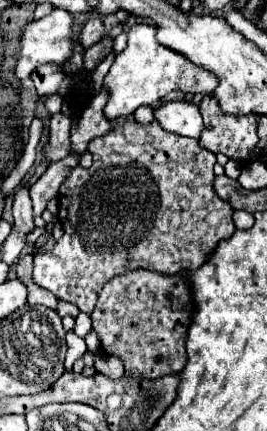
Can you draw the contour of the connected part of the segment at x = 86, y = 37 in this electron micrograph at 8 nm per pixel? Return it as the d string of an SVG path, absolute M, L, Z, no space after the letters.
M92 17L88 19L82 29L80 29L80 37L78 37L78 43L82 47L82 51L88 51L94 43L98 43L102 37L104 37L104 23L98 19L98 17Z

